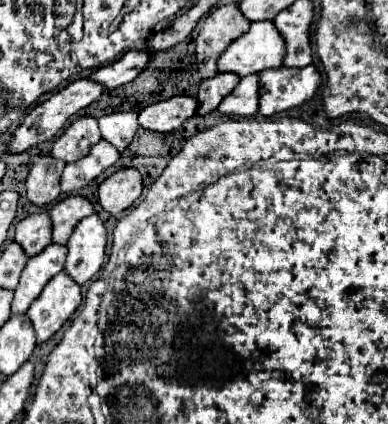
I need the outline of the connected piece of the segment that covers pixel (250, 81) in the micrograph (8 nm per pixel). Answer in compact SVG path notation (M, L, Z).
M246 76L238 86L220 102L218 112L224 116L250 118L258 112L258 76Z

